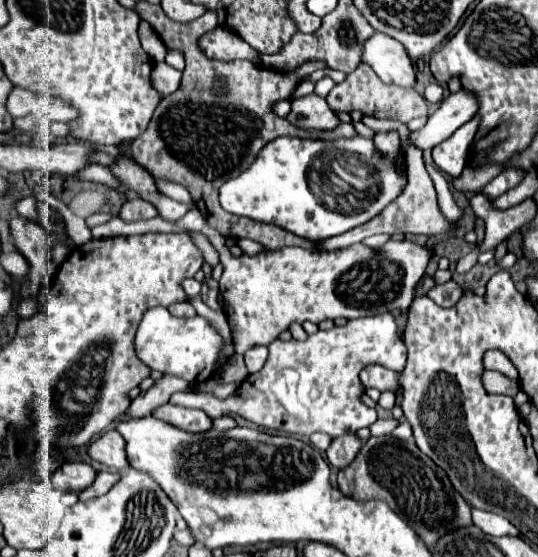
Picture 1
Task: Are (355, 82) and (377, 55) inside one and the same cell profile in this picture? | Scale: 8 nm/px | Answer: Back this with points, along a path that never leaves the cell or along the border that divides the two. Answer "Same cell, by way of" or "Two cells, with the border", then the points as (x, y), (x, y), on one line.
Two cells, with the border (363, 62), (370, 65), (385, 84), (397, 85), (408, 90)

